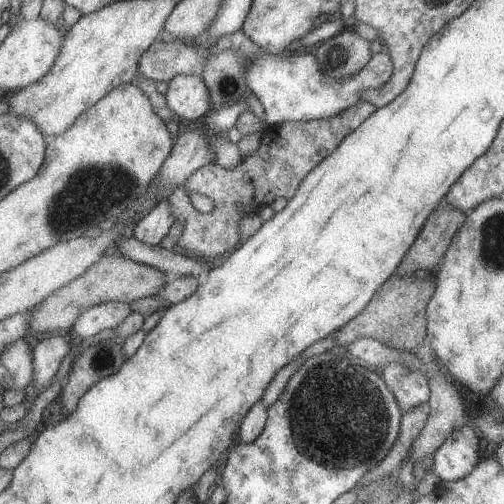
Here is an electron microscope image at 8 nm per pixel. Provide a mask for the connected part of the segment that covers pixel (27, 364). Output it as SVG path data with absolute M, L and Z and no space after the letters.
M15 340L5 348L2 364L13 379L12 389L30 391L35 376L34 360L31 346L25 340Z

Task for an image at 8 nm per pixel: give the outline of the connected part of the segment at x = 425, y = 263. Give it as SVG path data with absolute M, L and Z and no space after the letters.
M446 197L436 212L427 219L420 237L405 255L396 274L407 276L417 270L432 271L433 266L444 260L453 238L460 233L461 226L467 221L468 212L453 208Z

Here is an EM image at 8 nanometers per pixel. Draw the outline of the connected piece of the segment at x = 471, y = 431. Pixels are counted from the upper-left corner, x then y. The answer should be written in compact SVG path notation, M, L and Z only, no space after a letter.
M473 424L453 432L434 454L433 472L442 481L453 482L468 477L482 461L479 460L479 444L482 440Z

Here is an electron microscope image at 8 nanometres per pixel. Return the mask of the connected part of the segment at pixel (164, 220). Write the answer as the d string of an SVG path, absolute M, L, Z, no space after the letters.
M163 201L137 223L135 235L145 244L159 246L161 240L173 230L174 225L175 216L171 204Z

